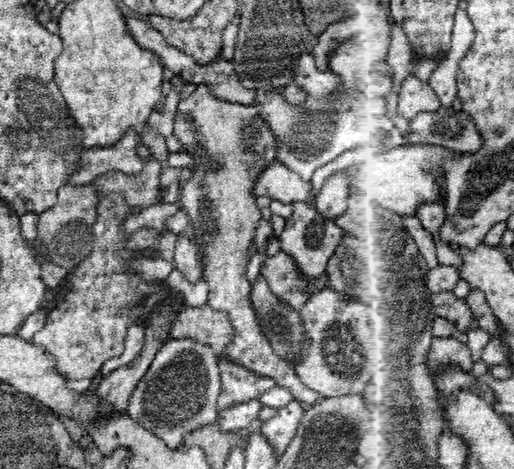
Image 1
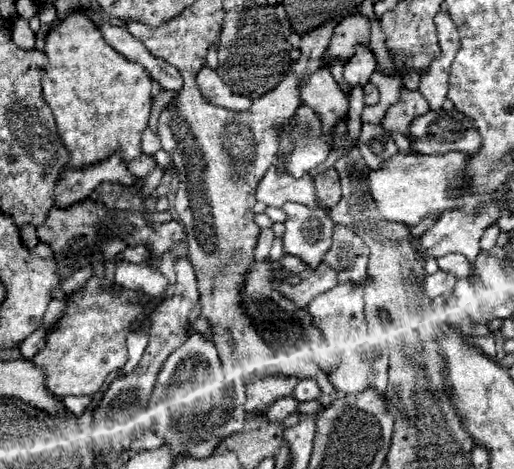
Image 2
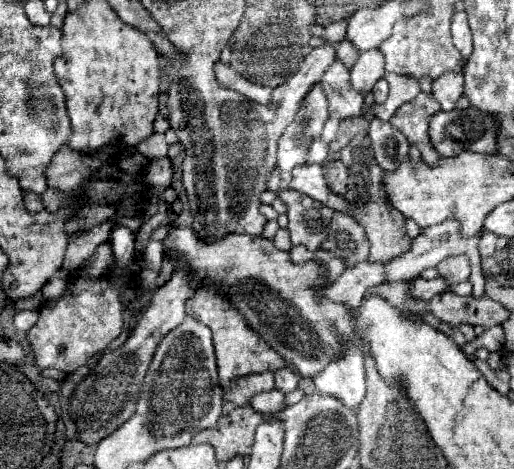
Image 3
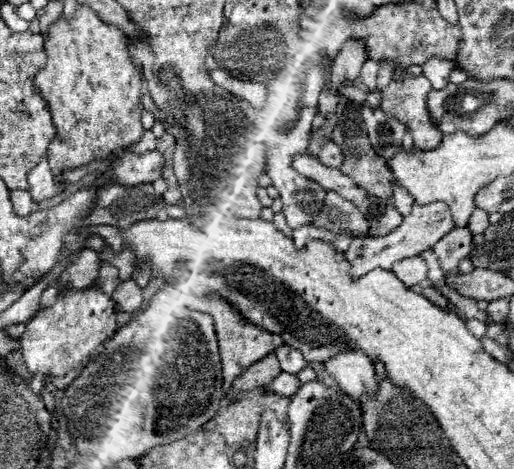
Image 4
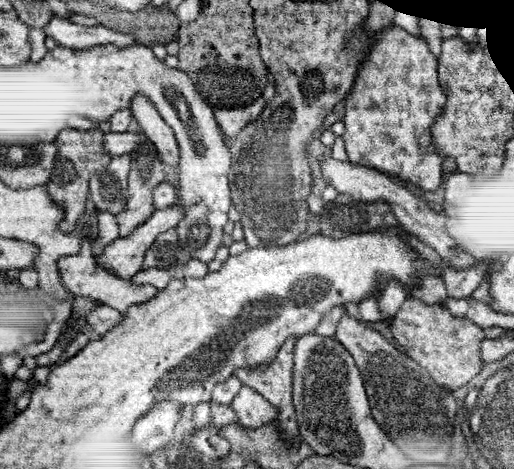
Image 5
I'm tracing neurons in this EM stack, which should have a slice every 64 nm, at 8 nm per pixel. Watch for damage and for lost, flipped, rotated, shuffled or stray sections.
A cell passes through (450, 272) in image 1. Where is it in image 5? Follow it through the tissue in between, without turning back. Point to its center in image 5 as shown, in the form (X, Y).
(103, 318)

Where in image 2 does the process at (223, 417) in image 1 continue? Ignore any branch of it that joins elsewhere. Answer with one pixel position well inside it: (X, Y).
(288, 407)

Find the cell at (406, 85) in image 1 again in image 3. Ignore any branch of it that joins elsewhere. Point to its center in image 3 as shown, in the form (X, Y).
(412, 119)

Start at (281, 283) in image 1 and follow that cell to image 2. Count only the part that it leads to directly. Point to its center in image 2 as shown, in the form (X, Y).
(315, 282)

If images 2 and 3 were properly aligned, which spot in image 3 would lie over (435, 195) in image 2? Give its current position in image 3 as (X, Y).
(440, 196)

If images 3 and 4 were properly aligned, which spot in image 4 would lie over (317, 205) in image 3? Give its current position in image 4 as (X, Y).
(312, 188)

